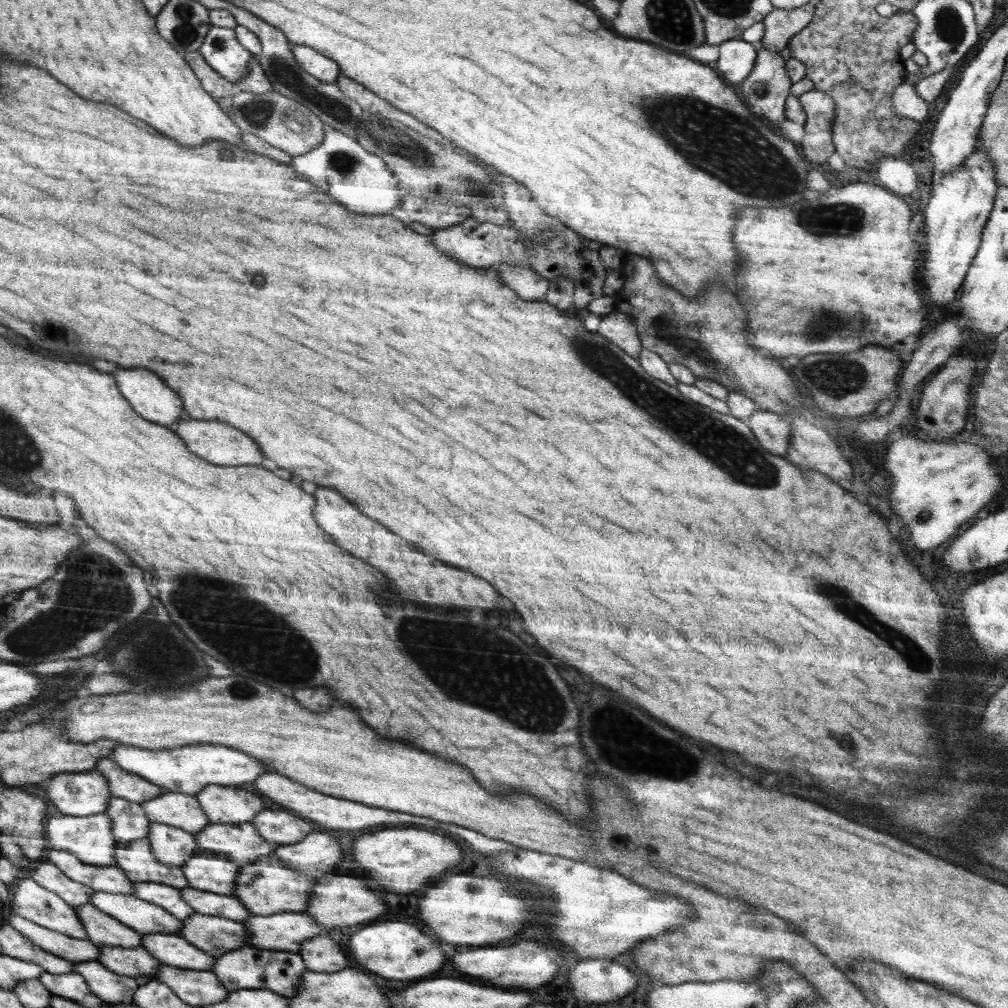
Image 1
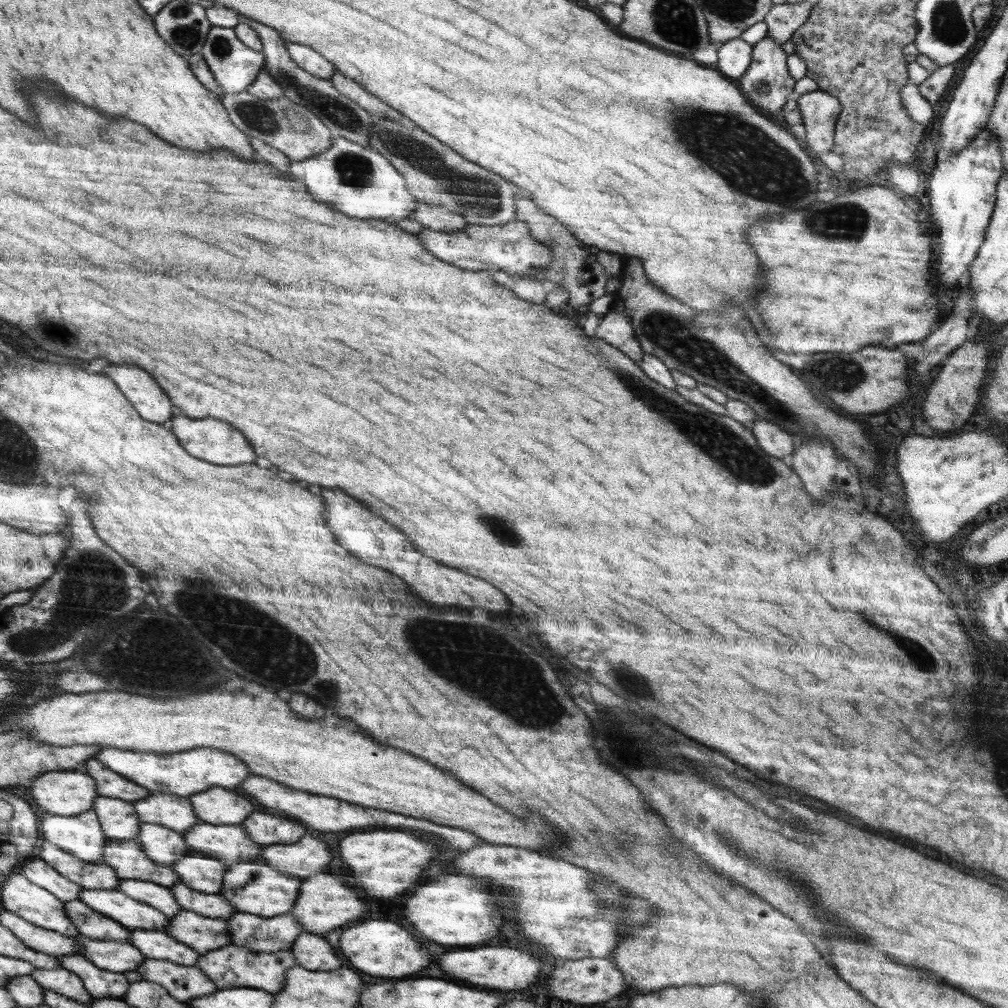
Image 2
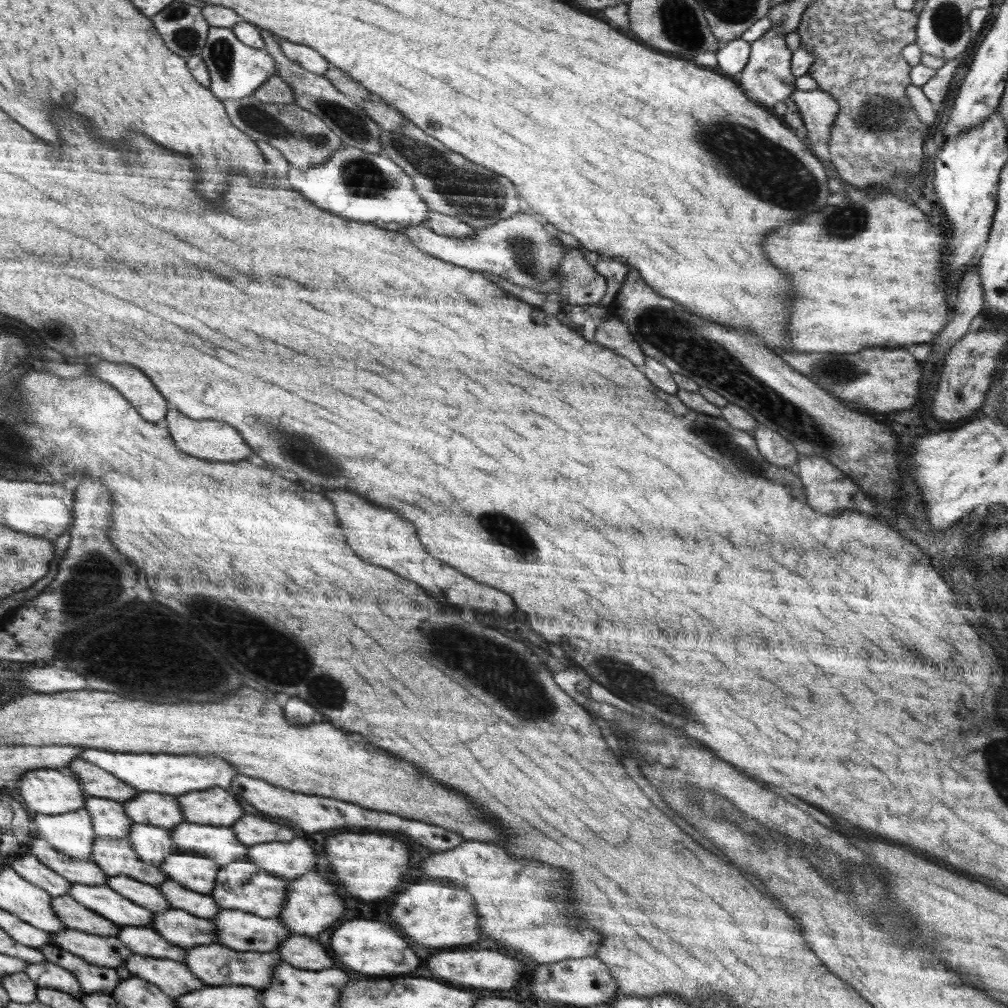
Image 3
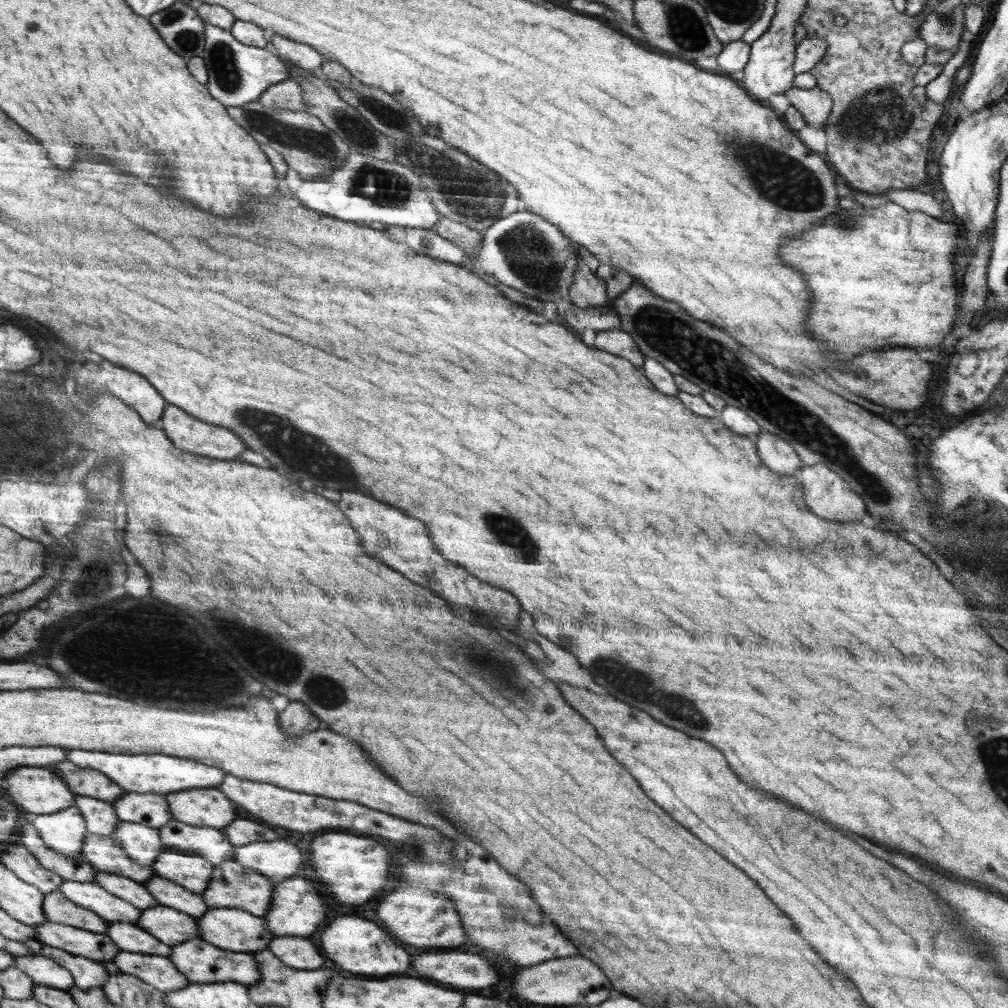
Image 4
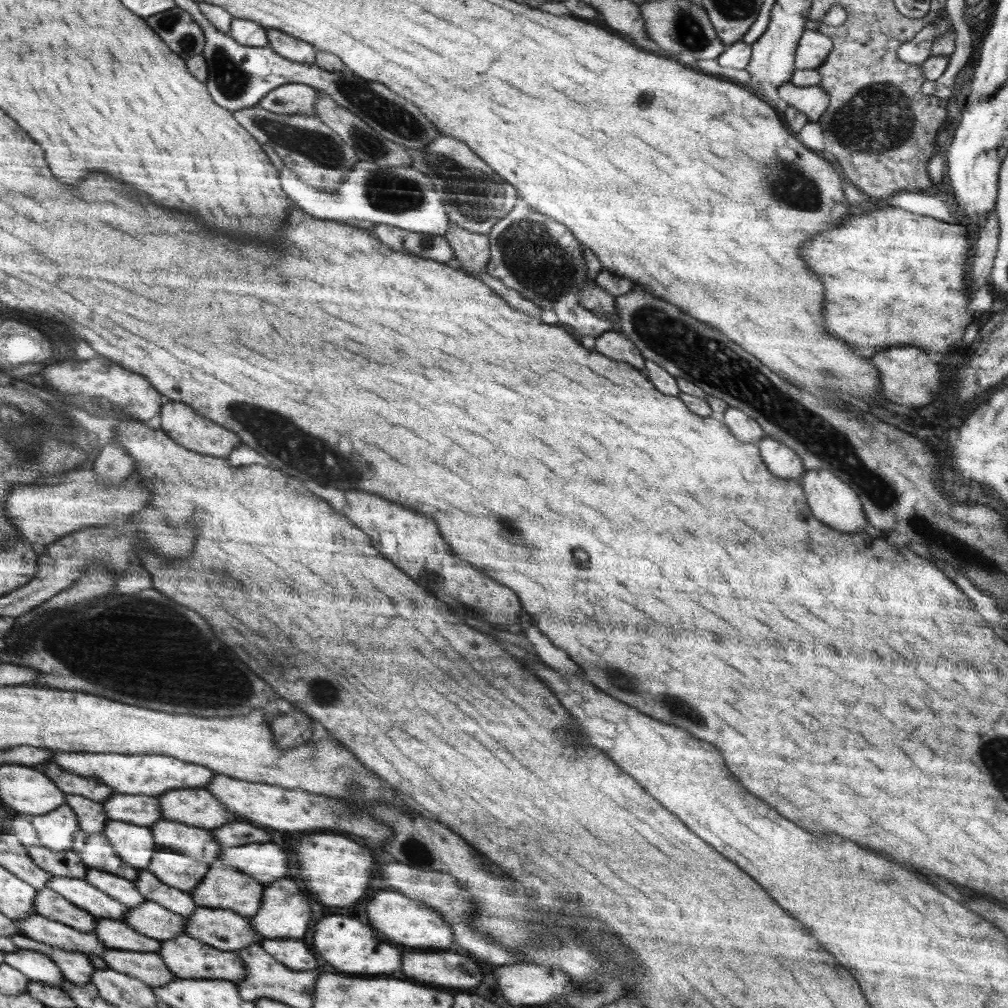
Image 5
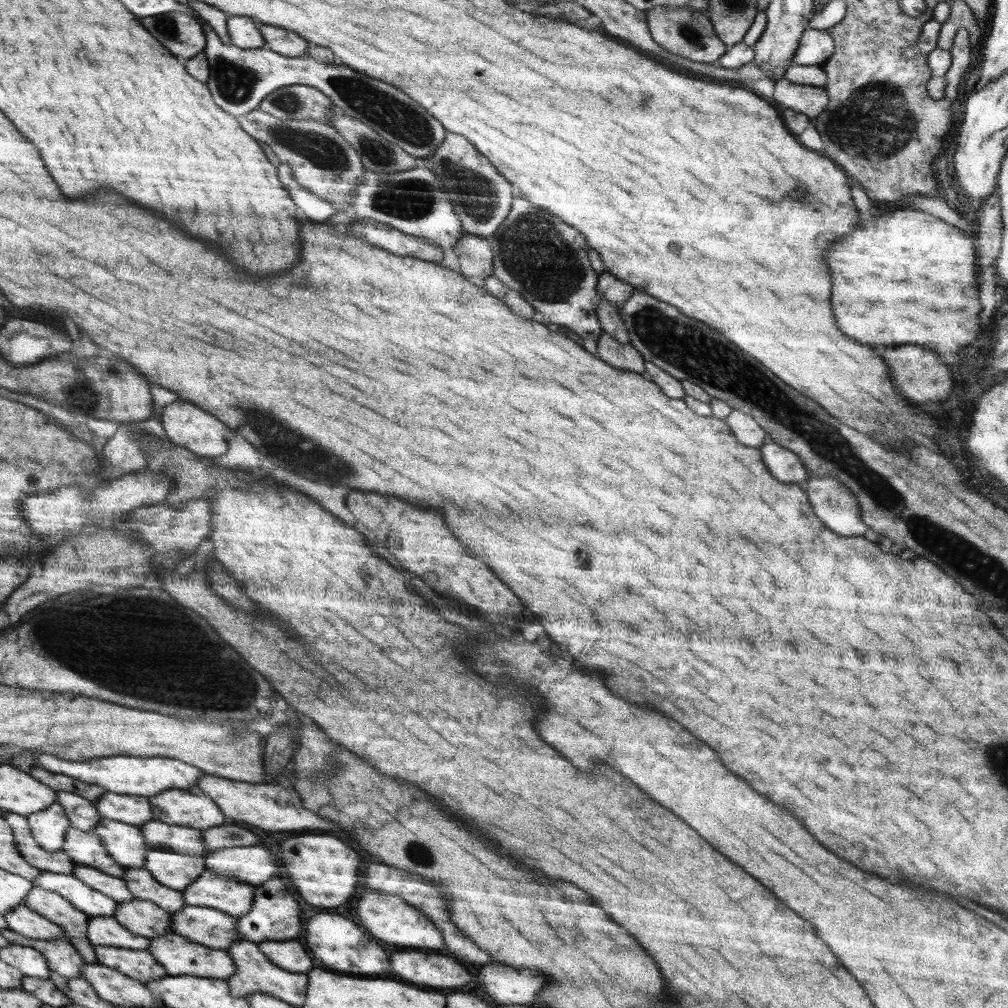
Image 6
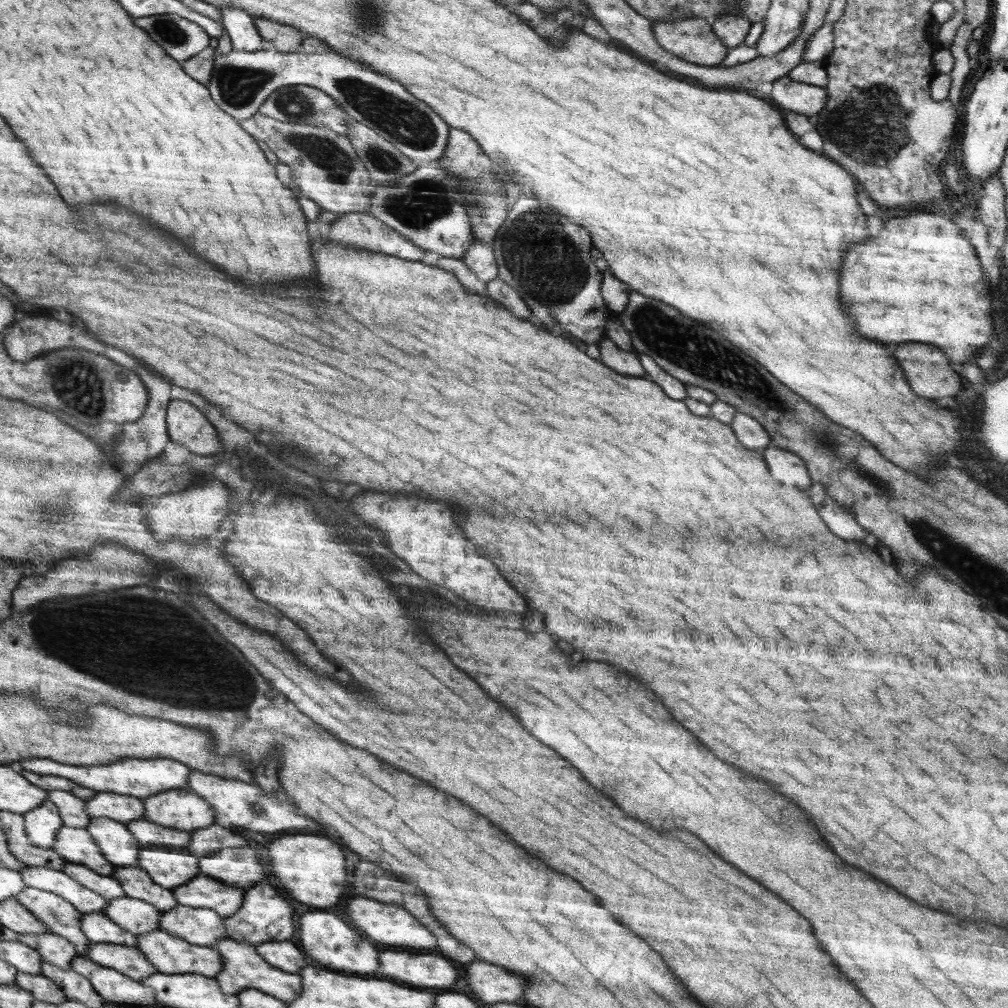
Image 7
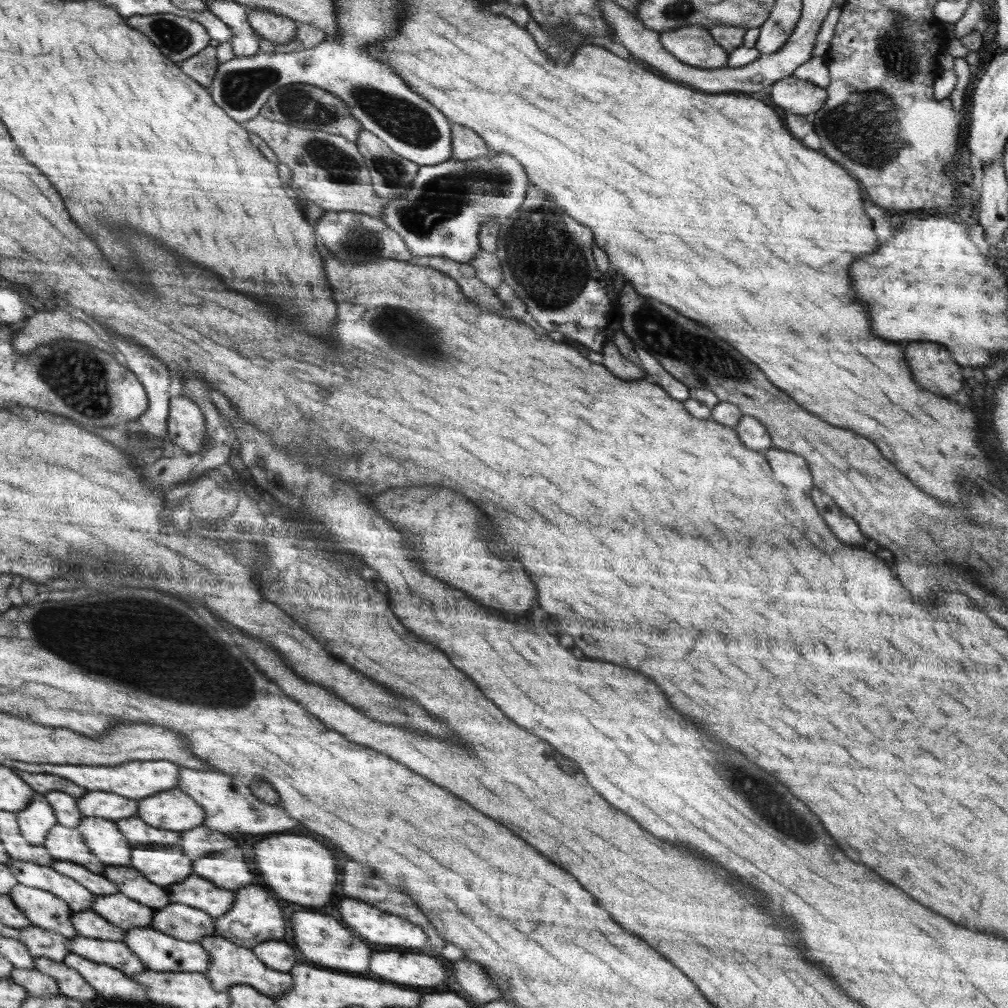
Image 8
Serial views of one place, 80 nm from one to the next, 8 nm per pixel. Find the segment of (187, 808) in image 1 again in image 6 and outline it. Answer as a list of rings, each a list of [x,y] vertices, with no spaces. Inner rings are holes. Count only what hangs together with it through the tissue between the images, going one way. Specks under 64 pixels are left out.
[[[106,791],[106,794],[94,804],[102,818],[119,820],[137,827],[154,820],[154,810],[146,796],[122,795]]]

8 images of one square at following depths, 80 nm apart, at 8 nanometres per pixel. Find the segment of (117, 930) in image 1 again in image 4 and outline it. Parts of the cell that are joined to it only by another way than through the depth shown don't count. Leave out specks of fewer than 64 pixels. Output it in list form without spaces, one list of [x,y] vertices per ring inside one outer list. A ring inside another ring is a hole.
[[[59,890],[46,894],[43,911],[50,922],[70,925],[93,933],[105,934],[107,931],[109,921],[104,917],[68,901]]]

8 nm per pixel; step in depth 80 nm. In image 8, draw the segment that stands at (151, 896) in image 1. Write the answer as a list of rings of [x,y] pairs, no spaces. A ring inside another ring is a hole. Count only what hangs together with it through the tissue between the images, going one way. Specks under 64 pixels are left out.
[[[56,859],[55,862],[51,864],[51,867],[56,869],[56,872],[79,881],[80,884],[84,885],[84,888],[91,889],[96,896],[106,896],[118,893],[116,884],[110,882],[107,878],[104,878],[102,874],[94,874],[79,864],[67,860]]]

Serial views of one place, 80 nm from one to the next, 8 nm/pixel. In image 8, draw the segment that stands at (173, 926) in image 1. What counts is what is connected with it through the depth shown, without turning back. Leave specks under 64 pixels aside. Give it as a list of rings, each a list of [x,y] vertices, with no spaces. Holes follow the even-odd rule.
[[[10,859],[7,867],[14,873],[20,884],[51,892],[64,900],[73,912],[90,910],[95,907],[96,894],[72,877],[56,872],[51,866]]]

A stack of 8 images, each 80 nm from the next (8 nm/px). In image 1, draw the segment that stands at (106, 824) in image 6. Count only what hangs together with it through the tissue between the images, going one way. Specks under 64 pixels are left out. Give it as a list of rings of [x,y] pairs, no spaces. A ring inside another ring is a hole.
[[[155,823],[146,839],[151,842],[154,855],[164,864],[180,867],[201,853],[195,834],[171,825]]]

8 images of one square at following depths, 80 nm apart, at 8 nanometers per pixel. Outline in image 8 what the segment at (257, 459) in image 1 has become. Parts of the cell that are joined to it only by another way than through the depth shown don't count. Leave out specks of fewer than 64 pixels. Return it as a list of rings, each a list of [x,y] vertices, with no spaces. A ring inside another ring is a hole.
[[[171,397],[167,419],[168,442],[187,453],[198,452],[207,439],[207,423],[202,409],[190,397]]]

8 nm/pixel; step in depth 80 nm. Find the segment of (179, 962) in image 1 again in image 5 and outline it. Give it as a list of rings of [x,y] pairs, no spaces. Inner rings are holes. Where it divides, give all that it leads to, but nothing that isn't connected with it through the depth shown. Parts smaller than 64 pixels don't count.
[[[99,918],[98,927],[93,933],[108,949],[155,953],[162,950],[162,941],[153,939],[145,933],[140,933],[123,920]]]

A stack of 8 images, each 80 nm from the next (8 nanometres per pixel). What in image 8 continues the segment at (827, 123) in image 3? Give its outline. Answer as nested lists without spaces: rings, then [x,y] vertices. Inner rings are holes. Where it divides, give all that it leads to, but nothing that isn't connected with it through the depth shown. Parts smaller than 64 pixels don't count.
[[[796,76],[780,80],[773,85],[771,92],[774,104],[792,114],[803,114],[811,117],[824,106],[827,90],[808,80],[800,80]]]

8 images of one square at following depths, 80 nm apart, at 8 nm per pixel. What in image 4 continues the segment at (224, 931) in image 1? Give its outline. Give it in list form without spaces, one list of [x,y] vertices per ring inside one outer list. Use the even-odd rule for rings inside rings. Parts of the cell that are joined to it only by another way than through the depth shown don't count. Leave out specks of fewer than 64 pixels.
[[[163,905],[142,910],[136,924],[168,945],[200,937],[197,917]]]

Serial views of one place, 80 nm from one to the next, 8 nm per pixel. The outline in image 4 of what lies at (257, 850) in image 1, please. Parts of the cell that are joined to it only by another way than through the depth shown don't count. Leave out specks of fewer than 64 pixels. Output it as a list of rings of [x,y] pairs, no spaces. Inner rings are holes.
[[[172,819],[171,823],[164,824],[159,830],[168,851],[200,855],[213,865],[232,859],[235,854],[236,846],[218,828],[198,827]]]

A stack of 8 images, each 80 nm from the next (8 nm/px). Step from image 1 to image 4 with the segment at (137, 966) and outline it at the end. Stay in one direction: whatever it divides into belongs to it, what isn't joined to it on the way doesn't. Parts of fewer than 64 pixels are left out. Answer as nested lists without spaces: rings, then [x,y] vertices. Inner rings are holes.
[[[50,921],[32,927],[35,929],[35,939],[40,943],[73,955],[85,956],[100,964],[113,962],[114,955],[122,951],[104,933],[93,933]]]

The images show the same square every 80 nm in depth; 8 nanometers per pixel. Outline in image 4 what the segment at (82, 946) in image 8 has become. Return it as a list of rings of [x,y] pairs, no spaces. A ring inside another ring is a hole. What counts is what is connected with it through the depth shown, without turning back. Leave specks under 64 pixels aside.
[[[118,951],[113,962],[120,972],[134,975],[163,993],[192,983],[167,956]]]

